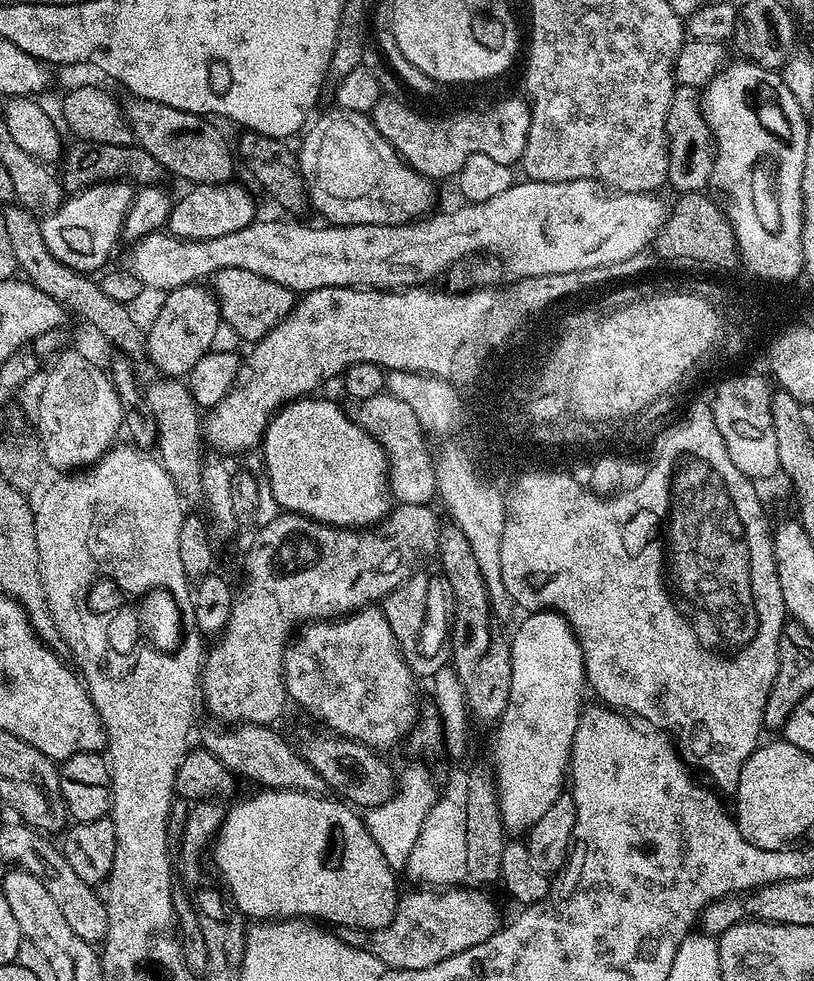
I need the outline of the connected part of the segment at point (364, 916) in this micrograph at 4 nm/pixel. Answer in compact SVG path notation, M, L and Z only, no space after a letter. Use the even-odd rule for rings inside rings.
M265 787L256 791L260 792L224 812L224 822L210 849L211 863L216 863L227 895L245 918L256 922L269 918L315 918L353 930L381 928L394 918L397 873L382 858L378 842L370 838L370 830L355 807L340 798L327 800L327 795L294 792L291 788Z

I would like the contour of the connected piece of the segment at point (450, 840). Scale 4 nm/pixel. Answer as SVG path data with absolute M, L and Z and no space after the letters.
M467 769L451 772L446 788L437 797L430 814L422 824L418 841L410 850L409 861L404 874L416 886L431 886L445 888L457 885L466 878L466 807L467 791L469 789L469 774Z

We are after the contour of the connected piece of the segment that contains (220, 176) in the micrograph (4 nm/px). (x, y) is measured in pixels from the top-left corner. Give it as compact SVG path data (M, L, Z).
M139 98L129 99L129 104L126 104L126 113L129 122L129 126L132 128L132 136L135 140L135 143L139 145L141 148L145 148L148 153L150 153L153 158L155 158L156 163L160 165L161 169L165 173L173 172L176 176L181 176L184 180L189 180L187 183L189 185L195 186L198 184L226 184L229 183L233 179L232 176L232 152L234 156L234 148L228 145L228 140L223 136L222 133L219 132L218 129L215 128L213 121L209 119L207 116L199 116L198 114L194 114L193 112L187 112L186 110L178 110L174 106L166 106L162 102L154 102L153 100L142 100Z

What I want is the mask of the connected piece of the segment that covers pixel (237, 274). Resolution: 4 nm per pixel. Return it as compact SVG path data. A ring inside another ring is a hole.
M227 268L217 272L214 277L214 291L220 302L220 318L247 342L261 340L278 322L282 322L296 307L297 293L283 288L278 282L250 270Z

